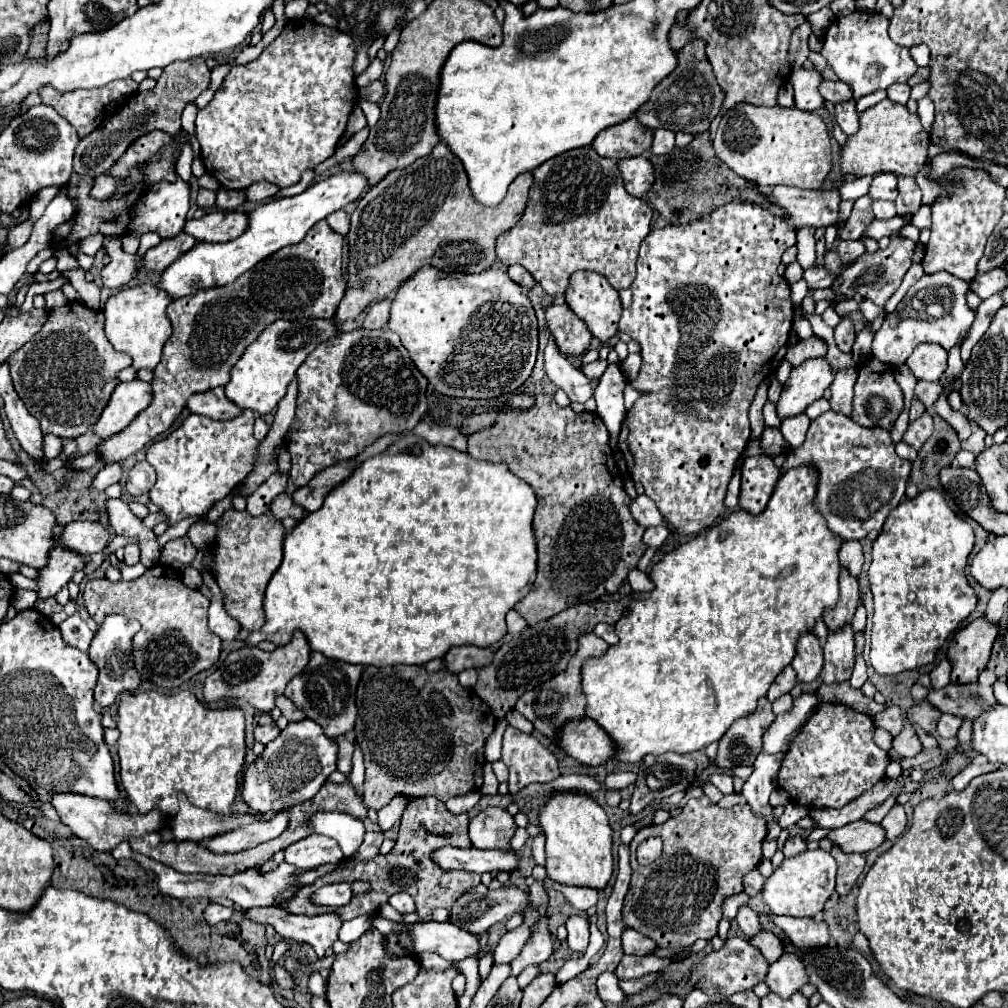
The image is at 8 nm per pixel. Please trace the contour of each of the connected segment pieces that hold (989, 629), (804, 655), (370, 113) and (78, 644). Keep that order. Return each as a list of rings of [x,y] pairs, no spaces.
[[[975,618],[965,628],[961,628],[947,650],[953,672],[951,682],[971,684],[977,680],[981,670],[985,670],[991,656],[991,646],[999,628],[987,618]]]
[[[803,634],[797,644],[797,656],[791,662],[793,670],[797,672],[799,682],[813,682],[823,668],[823,650],[821,642],[817,640],[815,634]]]
[[[367,100],[359,102],[359,106],[361,106],[361,110],[365,112],[367,126],[369,126],[369,128],[373,128],[373,126],[377,124],[377,120],[379,120],[379,106],[377,106],[377,104],[373,104],[373,102],[367,102]]]
[[[75,612],[73,616],[69,616],[65,622],[61,622],[57,626],[61,630],[61,636],[63,636],[63,642],[67,646],[73,646],[73,648],[79,648],[83,652],[89,650],[89,644],[95,636],[95,632],[87,626],[87,622],[81,618],[79,612]]]

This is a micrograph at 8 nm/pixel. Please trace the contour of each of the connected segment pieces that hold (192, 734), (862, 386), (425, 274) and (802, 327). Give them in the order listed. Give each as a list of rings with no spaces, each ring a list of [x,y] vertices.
[[[155,690],[133,694],[125,692],[119,702],[117,728],[121,732],[117,740],[117,754],[121,762],[121,784],[127,798],[137,806],[141,814],[159,808],[163,814],[173,816],[179,806],[179,792],[187,796],[193,806],[209,808],[211,812],[227,814],[239,790],[239,770],[245,762],[245,722],[241,708],[213,710],[203,706],[189,690],[177,694],[159,694]]]
[[[867,360],[859,366],[859,378],[855,382],[855,398],[853,398],[853,412],[851,418],[867,428],[885,428],[891,430],[899,414],[903,412],[903,390],[893,378],[893,368],[887,364],[881,364],[879,360]]]
[[[431,266],[417,270],[397,292],[387,324],[399,334],[415,366],[435,386],[439,394],[457,398],[497,398],[515,392],[529,376],[537,356],[537,318],[525,290],[503,270],[465,274],[463,278],[445,276]]]
[[[799,318],[799,320],[795,320],[795,324],[793,324],[793,334],[795,334],[799,340],[805,340],[805,338],[809,338],[809,336],[813,334],[813,330],[811,330],[811,324],[809,324],[805,318]]]

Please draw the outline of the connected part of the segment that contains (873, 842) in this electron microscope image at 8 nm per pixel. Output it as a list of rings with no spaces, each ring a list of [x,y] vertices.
[[[857,820],[843,828],[831,830],[827,838],[847,854],[851,852],[865,854],[869,850],[875,850],[885,840],[885,830],[879,824]]]

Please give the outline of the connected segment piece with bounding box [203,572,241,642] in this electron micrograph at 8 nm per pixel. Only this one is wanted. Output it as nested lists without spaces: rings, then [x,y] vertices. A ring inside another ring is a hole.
[[[203,572],[203,582],[205,586],[209,586],[209,590],[213,592],[211,596],[211,606],[209,606],[209,628],[221,638],[221,640],[235,640],[241,626],[235,618],[231,618],[223,606],[223,592],[221,588],[217,586],[213,574],[209,572]]]

